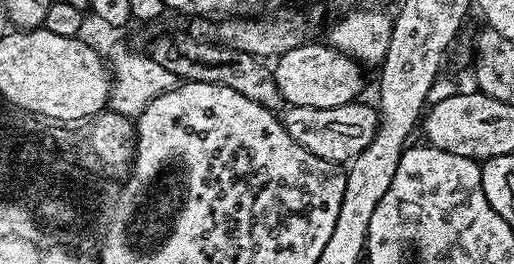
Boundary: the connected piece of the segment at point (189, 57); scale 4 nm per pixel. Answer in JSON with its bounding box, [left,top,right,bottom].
[149,33,284,111]

